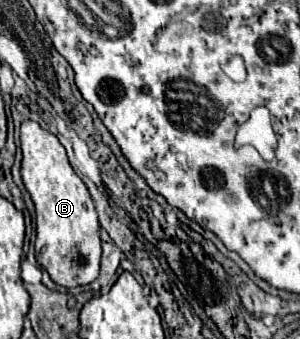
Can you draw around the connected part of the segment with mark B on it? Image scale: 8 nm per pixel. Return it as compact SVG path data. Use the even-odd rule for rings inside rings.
M24 121L20 127L20 147L22 147L22 181L36 205L36 259L48 271L50 279L62 287L88 285L98 277L100 271L100 223L90 197L88 187L72 169L64 147L58 137L42 129L36 121Z

